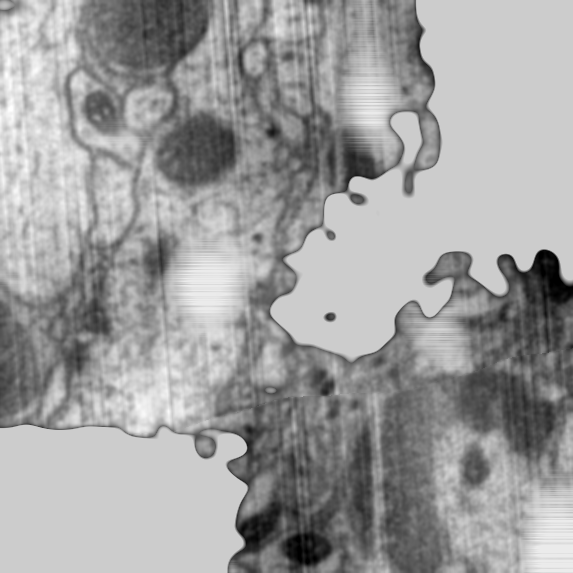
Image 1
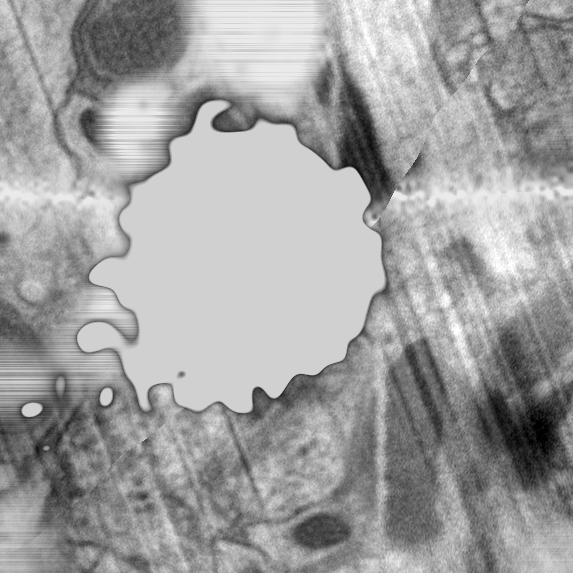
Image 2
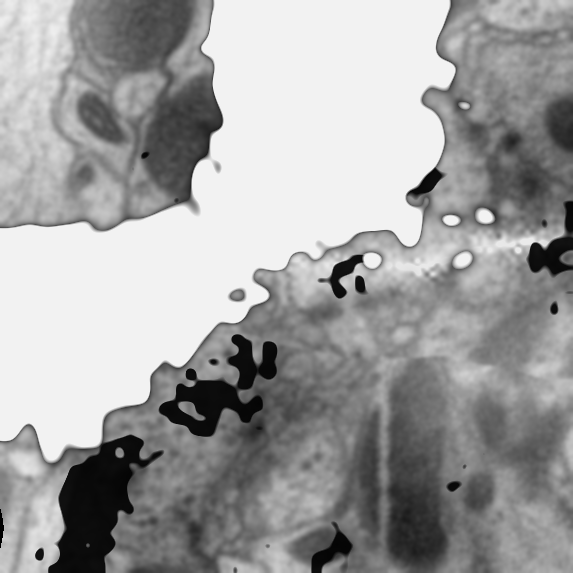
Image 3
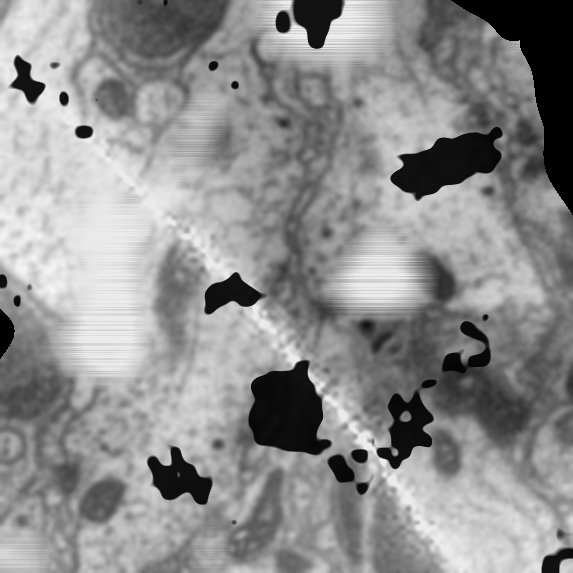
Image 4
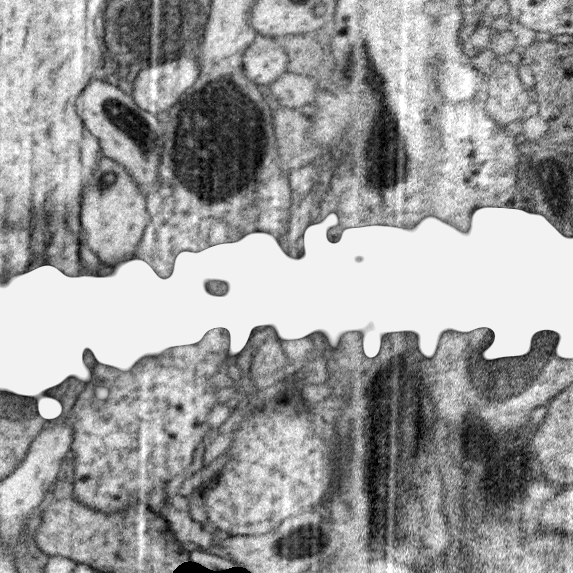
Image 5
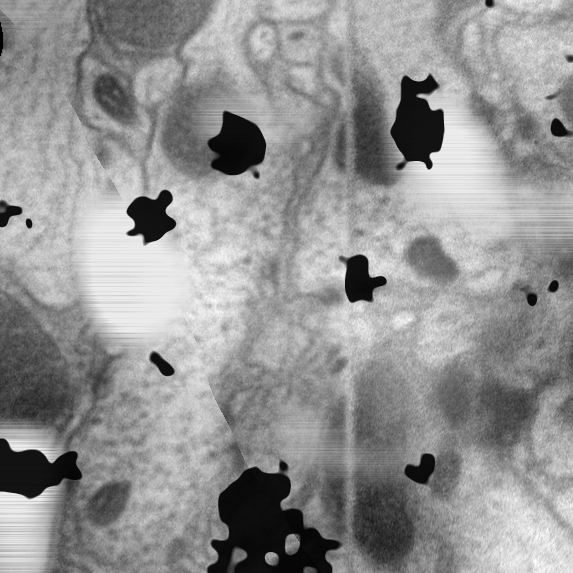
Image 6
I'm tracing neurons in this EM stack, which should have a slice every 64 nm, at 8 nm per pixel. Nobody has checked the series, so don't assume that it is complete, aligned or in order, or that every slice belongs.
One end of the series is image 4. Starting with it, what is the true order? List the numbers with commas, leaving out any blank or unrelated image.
4, 1, 6, 3, 2, 5

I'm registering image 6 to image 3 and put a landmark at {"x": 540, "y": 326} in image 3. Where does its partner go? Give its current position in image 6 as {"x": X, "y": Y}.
{"x": 539, "y": 311}

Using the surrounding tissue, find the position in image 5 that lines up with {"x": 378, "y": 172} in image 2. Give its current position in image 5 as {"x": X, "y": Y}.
{"x": 401, "y": 157}

